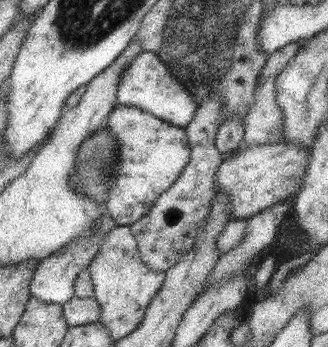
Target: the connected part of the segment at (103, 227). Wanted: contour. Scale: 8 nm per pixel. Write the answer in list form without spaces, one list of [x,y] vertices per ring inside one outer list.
[[[102,211],[97,216],[97,222],[91,226],[92,230],[89,235],[83,236],[79,241],[70,243],[67,247],[59,250],[57,253],[49,254],[37,262],[37,267],[33,271],[31,283],[29,283],[29,294],[41,302],[51,302],[62,305],[73,297],[73,283],[75,277],[81,270],[86,269],[91,263],[91,259],[95,257],[95,253],[99,250],[100,242],[103,236],[112,228],[115,222],[111,220],[111,216]]]

